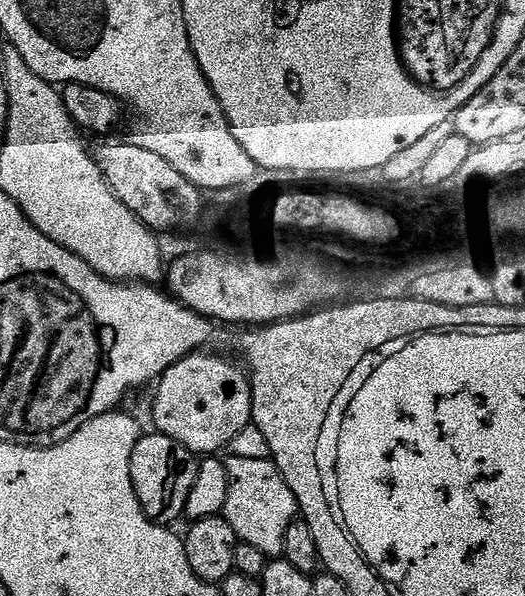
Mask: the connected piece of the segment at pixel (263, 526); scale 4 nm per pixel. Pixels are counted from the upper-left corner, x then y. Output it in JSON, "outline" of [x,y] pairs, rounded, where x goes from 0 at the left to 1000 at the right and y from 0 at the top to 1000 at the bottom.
{"outline":[[[430,765],[425,775],[436,797],[436,826],[421,864],[461,913],[488,918],[516,938],[537,933],[543,894],[570,859],[564,832],[543,810],[533,787],[514,768]]]}

